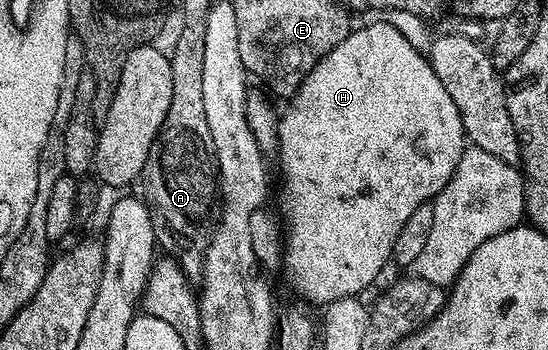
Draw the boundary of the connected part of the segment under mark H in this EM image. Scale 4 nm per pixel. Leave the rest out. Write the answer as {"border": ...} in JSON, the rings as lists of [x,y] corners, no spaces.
{"border":[[[386,21],[371,23],[368,27],[356,26],[350,35],[330,51],[320,63],[303,78],[303,84],[294,95],[290,96],[287,112],[279,115],[279,171],[283,174],[283,211],[285,220],[285,268],[291,287],[303,299],[311,303],[326,305],[339,298],[362,296],[362,291],[378,277],[386,263],[392,262],[393,241],[397,241],[397,233],[405,226],[405,221],[413,217],[413,213],[421,205],[431,203],[435,196],[445,189],[449,177],[453,177],[453,169],[457,169],[457,161],[461,161],[461,153],[465,149],[465,136],[461,113],[457,113],[457,105],[453,105],[453,97],[449,97],[445,85],[433,73],[430,58],[424,52],[409,45],[407,38],[393,25]]]}

